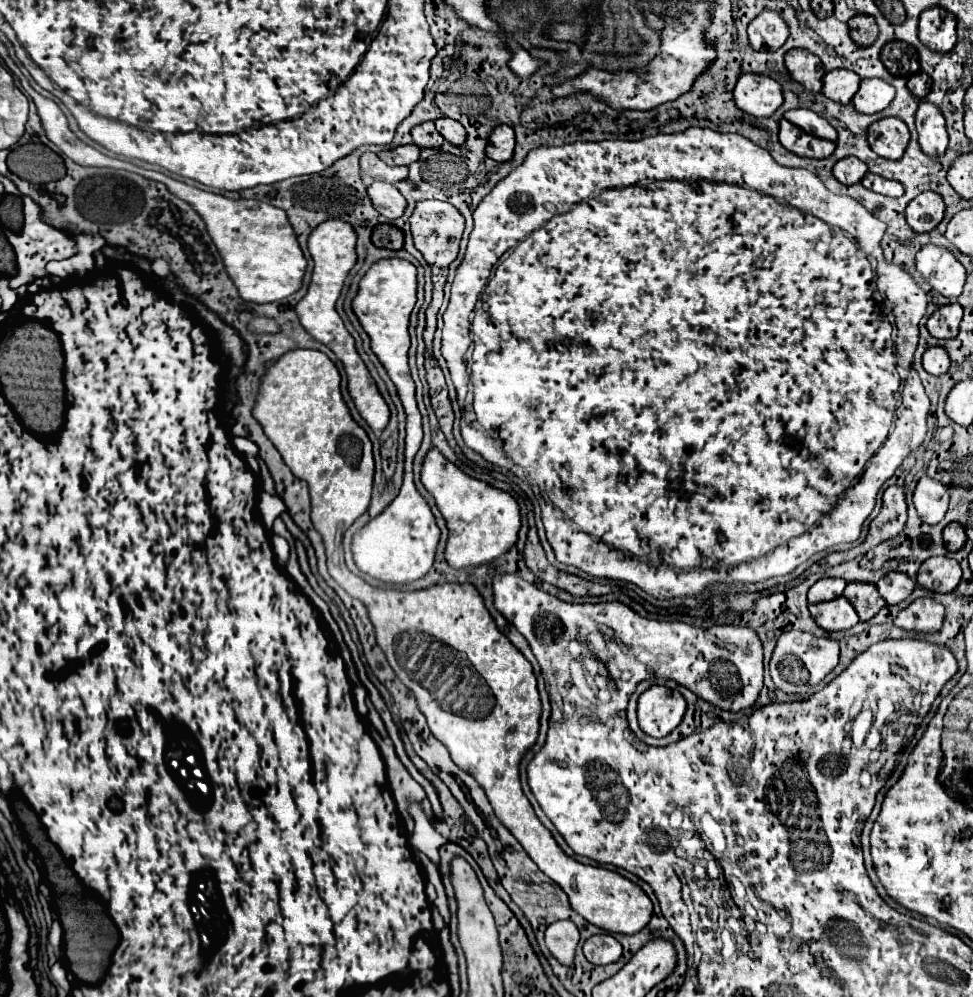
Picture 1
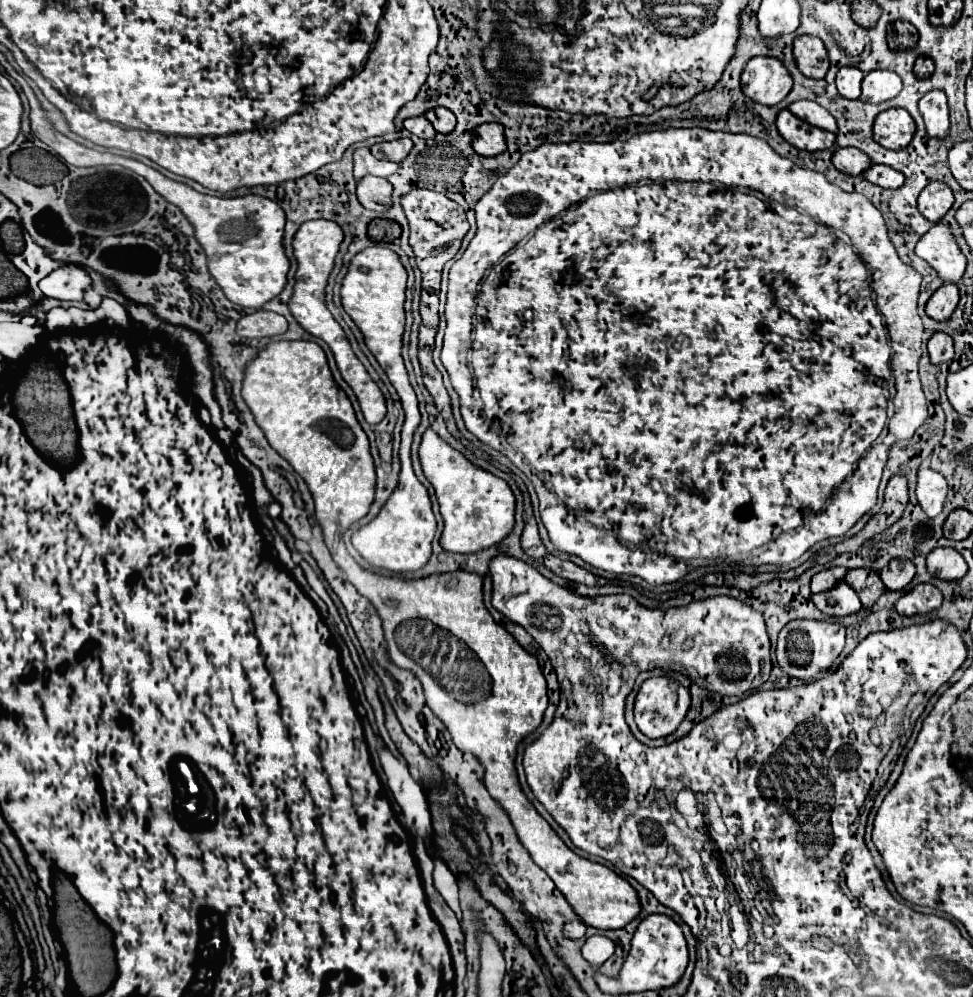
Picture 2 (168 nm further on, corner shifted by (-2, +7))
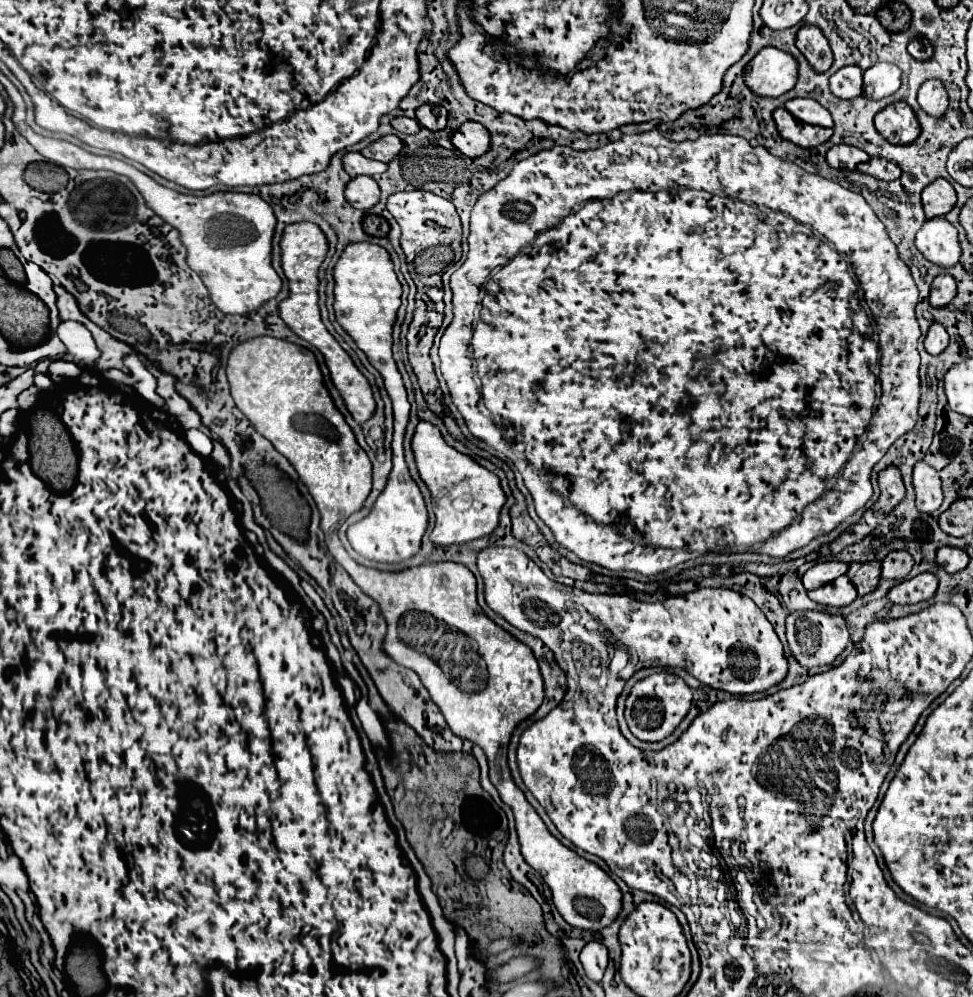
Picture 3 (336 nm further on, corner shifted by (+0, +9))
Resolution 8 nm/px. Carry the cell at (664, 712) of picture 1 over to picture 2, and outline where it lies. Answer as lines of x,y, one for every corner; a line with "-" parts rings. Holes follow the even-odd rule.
648,678
636,696
636,724
648,738
668,736
684,720
688,706
690,692
680,682
670,678

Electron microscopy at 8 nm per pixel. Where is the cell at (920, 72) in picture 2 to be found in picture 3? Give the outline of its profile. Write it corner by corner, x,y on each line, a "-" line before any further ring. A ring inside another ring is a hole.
916,36
910,40
908,44
908,52
916,58
916,60
928,60
932,56
932,44
922,38
922,36

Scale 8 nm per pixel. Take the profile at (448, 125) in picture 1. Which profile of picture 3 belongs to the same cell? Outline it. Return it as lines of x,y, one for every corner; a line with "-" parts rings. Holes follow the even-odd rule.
424,104
416,110
416,120
428,130
444,130
446,126
446,110
442,106

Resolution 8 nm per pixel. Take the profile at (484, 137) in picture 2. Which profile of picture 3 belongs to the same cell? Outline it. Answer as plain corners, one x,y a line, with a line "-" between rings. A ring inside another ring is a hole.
464,122
450,138
456,150
468,158
478,158
490,148
490,134
478,122

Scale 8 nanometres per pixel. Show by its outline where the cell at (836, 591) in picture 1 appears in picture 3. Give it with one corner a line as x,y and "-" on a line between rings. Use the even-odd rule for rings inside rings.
822,562
822,564
814,564
804,576
802,576
802,582
804,582
804,588
806,590
814,590
814,588
820,588
824,584
830,584
832,580
836,580
838,576
846,574
848,570
848,564
846,562

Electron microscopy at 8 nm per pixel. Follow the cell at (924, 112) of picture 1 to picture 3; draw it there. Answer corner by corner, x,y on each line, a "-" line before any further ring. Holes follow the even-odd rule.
926,80
918,90
918,104
934,118
940,118
948,108
948,94
940,80

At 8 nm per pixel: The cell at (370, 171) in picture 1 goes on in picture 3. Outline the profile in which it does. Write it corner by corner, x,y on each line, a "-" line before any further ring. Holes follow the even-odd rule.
348,152
342,158
344,170
354,178
354,176
376,176
380,172
386,172
386,164
384,162
376,162
376,160
368,160
364,158
360,152

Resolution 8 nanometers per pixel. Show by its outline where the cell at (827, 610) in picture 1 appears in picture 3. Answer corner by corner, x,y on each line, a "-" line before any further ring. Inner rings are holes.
840,576
832,584
826,584
824,588
810,590
808,596
822,606
840,608
840,606
848,606
856,598
856,588
848,576

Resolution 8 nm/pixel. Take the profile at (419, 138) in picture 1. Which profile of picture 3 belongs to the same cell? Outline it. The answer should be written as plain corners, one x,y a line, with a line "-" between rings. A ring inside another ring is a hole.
392,118
390,126
398,132
404,132
404,134
416,134
420,130
418,122
412,120
412,118

